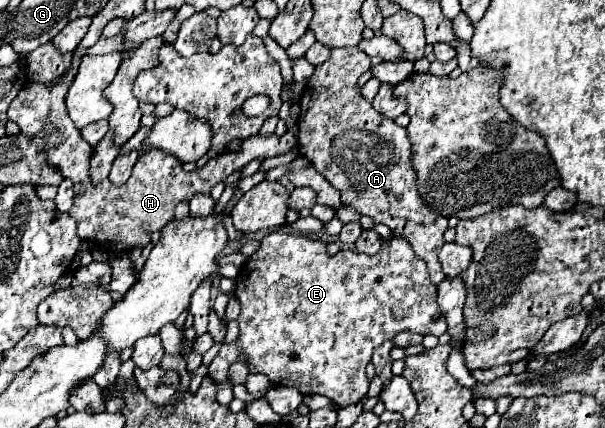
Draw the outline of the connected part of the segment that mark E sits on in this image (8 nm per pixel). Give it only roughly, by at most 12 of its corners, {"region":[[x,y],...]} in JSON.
{"region":[[270,233],[242,265],[250,373],[338,407],[394,333],[446,333],[404,237],[376,255]]}

